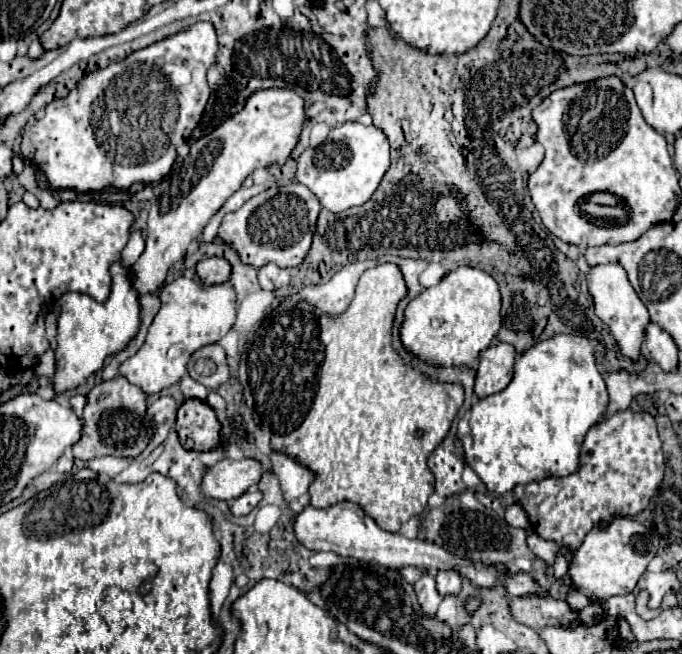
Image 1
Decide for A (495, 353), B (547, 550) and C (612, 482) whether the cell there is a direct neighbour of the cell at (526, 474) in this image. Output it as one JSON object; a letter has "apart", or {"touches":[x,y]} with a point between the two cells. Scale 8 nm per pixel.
{"A":{"touches":[507,385]},"B":"apart","C":{"touches":[565,475]}}

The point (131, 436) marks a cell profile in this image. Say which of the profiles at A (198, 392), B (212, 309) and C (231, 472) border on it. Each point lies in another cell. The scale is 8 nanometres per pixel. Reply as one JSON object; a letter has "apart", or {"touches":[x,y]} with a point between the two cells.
{"A":"apart","B":{"touches":[134,385]},"C":"apart"}

